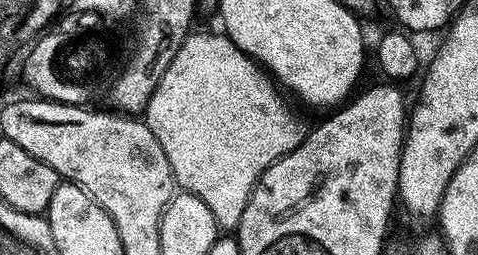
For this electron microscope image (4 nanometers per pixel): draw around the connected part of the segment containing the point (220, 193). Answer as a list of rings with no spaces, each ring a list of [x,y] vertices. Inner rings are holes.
[[[192,33],[182,40],[180,47],[183,48],[176,53],[175,60],[168,67],[166,64],[165,70],[160,74],[159,84],[155,87],[151,103],[147,106],[145,112],[145,122],[157,137],[157,141],[161,141],[161,149],[165,149],[165,157],[169,157],[169,165],[175,174],[176,184],[186,194],[201,197],[201,201],[205,201],[205,205],[209,205],[209,209],[213,209],[213,217],[217,217],[217,225],[224,232],[235,233],[238,232],[241,225],[241,217],[245,217],[245,209],[249,205],[251,194],[254,193],[256,185],[261,181],[261,177],[277,161],[281,161],[281,157],[293,153],[303,144],[305,130],[303,131],[302,121],[295,116],[294,109],[283,100],[285,95],[278,82],[264,68],[260,67],[254,59],[247,56],[241,49],[237,49],[237,45],[232,39],[228,39],[226,34],[218,34],[198,35],[198,33]]]

